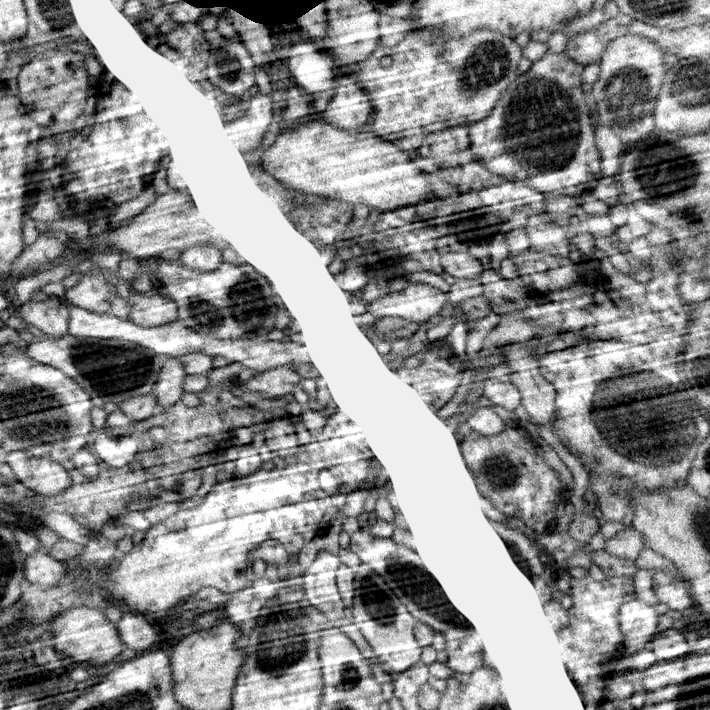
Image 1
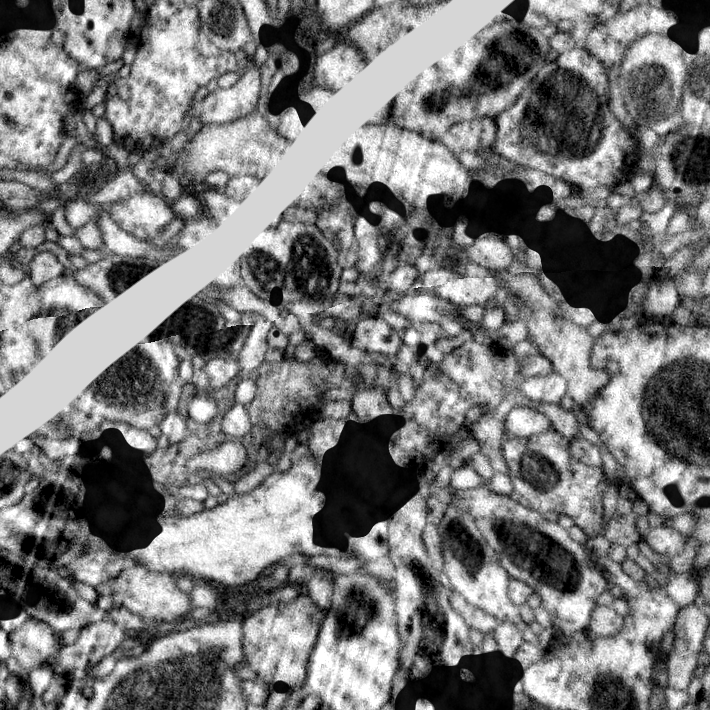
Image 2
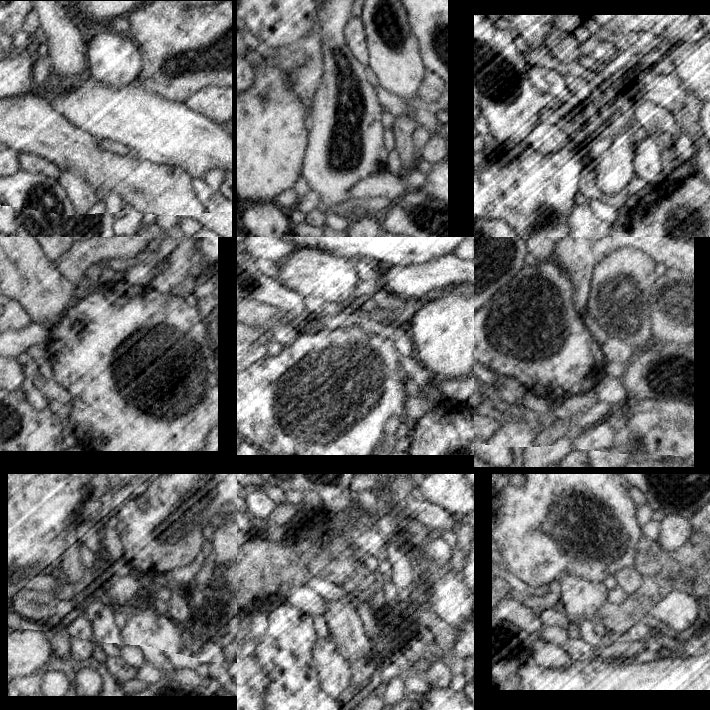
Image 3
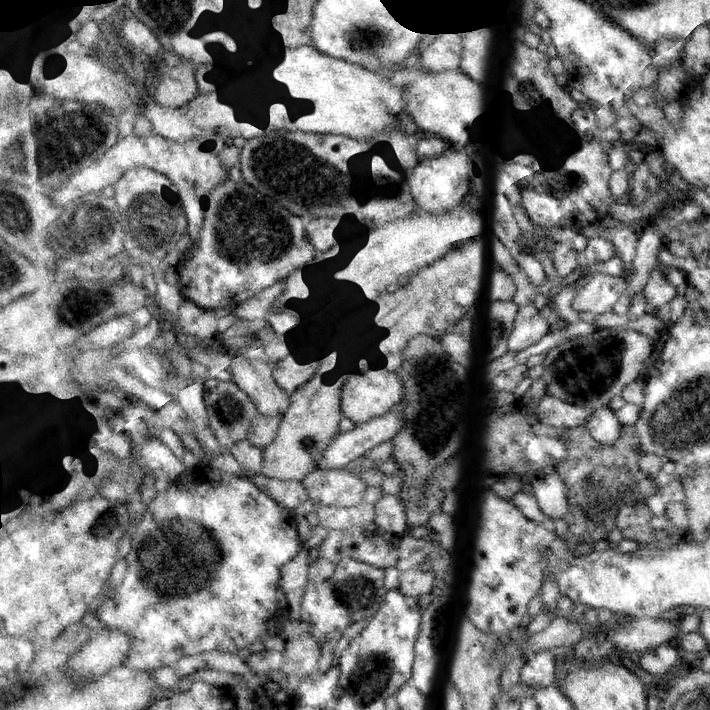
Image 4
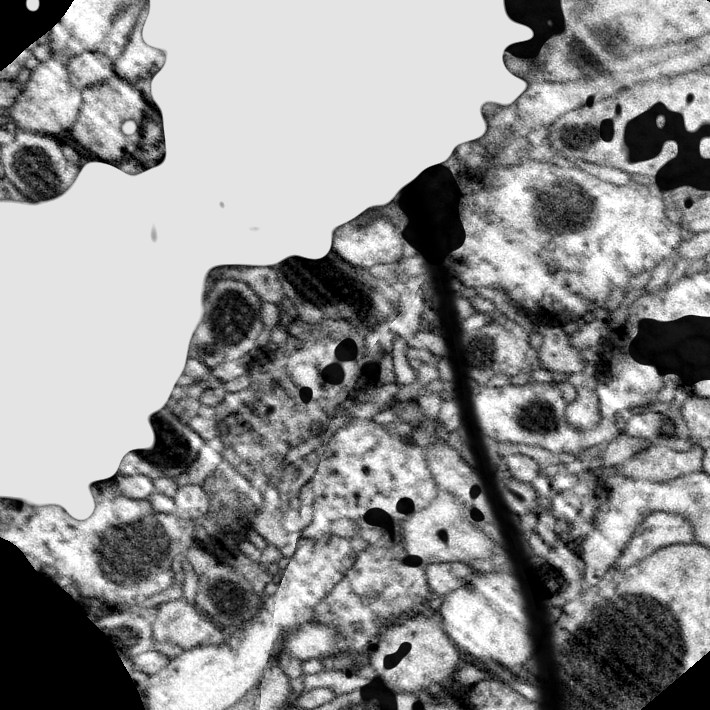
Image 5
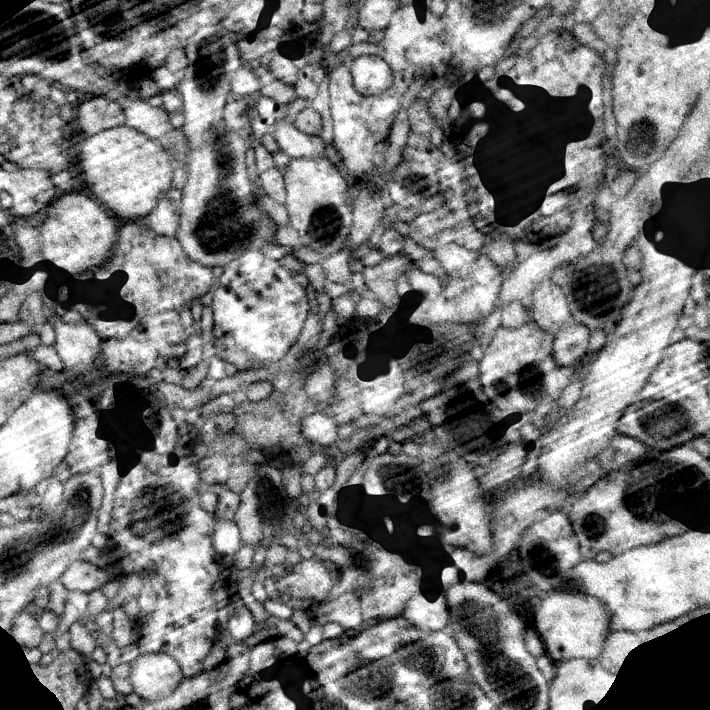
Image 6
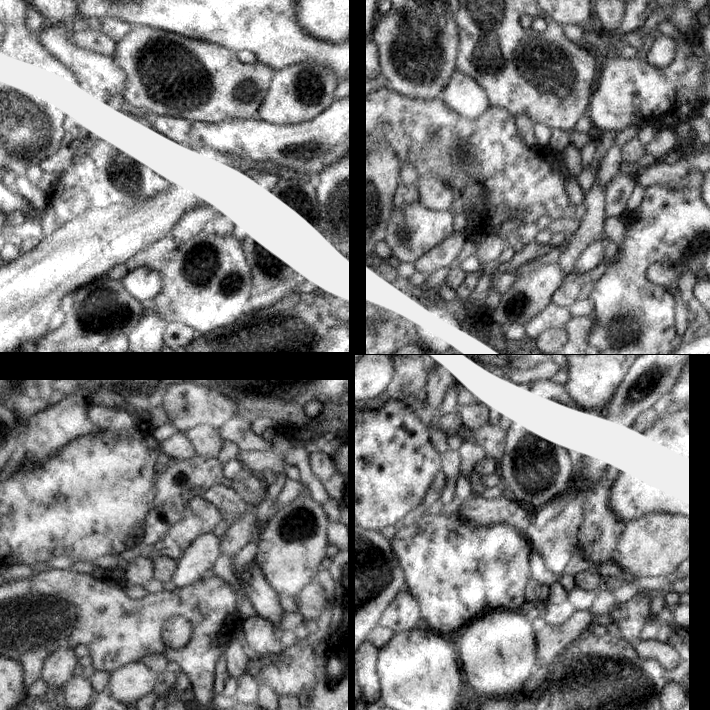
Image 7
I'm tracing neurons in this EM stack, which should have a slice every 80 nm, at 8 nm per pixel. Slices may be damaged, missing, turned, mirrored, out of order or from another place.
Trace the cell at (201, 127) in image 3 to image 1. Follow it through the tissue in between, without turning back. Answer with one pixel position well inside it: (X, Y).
(362, 168)

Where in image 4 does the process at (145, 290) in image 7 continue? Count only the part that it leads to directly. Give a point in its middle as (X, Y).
(294, 370)

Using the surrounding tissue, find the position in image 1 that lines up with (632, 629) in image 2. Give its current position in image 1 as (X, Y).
(581, 634)

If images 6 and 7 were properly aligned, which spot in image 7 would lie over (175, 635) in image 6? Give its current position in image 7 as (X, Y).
(680, 209)

